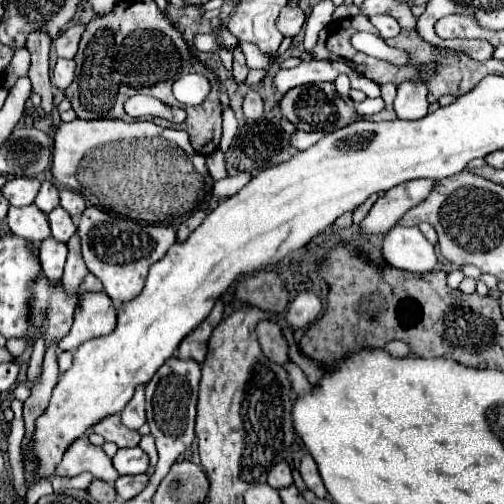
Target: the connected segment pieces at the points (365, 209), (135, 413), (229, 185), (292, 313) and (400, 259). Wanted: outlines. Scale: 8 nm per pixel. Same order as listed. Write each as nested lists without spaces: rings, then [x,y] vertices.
[[[378,194],[371,195],[364,204],[360,205],[357,209],[353,212],[353,223],[359,224],[368,214],[369,210],[373,206],[373,204],[378,199]]]
[[[140,386],[134,394],[134,398],[126,404],[126,410],[122,410],[122,424],[138,430],[144,422],[146,422],[146,414],[144,414],[144,386]]]
[[[236,174],[236,176],[230,176],[230,178],[222,178],[222,180],[216,180],[214,182],[214,188],[212,188],[212,196],[220,198],[220,196],[232,196],[234,192],[238,192],[252,176],[250,174]]]
[[[300,292],[288,306],[288,316],[286,316],[288,326],[296,330],[312,324],[318,318],[320,308],[322,308],[322,302],[316,294]]]
[[[396,224],[382,242],[382,256],[388,264],[408,272],[432,272],[436,266],[434,246],[418,228]]]

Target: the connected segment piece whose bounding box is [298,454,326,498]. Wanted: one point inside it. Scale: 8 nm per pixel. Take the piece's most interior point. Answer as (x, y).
(308, 471)

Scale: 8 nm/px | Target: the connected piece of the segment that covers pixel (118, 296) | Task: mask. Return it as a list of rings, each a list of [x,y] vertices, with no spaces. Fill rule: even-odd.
[[[94,206],[84,210],[78,222],[78,234],[88,270],[96,278],[100,278],[104,292],[112,298],[114,304],[122,304],[126,300],[136,298],[144,286],[148,268],[158,262],[176,242],[176,232],[172,226],[130,220],[114,212],[102,212]]]

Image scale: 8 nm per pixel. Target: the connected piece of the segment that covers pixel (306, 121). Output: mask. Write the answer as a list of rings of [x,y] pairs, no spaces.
[[[330,82],[318,84],[318,86],[298,86],[286,92],[284,98],[280,100],[280,110],[286,120],[290,120],[298,130],[304,130],[304,132],[316,132],[316,130],[334,132],[354,120],[360,120],[360,116],[356,114],[356,104],[350,98],[346,100],[340,98]]]

